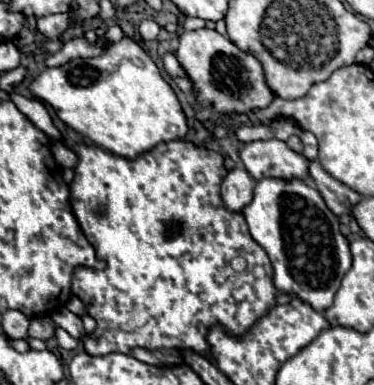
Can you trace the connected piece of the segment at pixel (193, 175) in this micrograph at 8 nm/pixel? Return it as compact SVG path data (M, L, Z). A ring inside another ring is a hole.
M173 140L173 142L157 144L153 150L137 156L135 160L103 152L97 146L77 144L77 146L73 146L73 150L79 156L79 166L75 168L75 178L69 186L71 188L71 200L73 200L73 212L77 216L77 222L83 228L85 236L93 244L93 248L97 252L97 260L101 260L105 264L103 268L77 268L77 272L73 274L73 282L71 282L73 294L79 296L79 300L85 304L87 314L97 320L95 332L83 338L83 346L91 356L105 356L105 354L111 354L111 352L131 354L131 350L139 346L139 348L145 348L145 350L179 350L179 352L191 350L191 352L203 354L205 358L213 360L211 358L211 348L209 348L209 342L207 342L207 332L213 326L217 326L217 324L223 326L229 336L241 336L241 334L249 332L251 326L255 326L259 318L267 316L267 312L277 306L277 288L273 284L273 266L269 262L267 252L251 238L243 214L227 210L227 206L221 200L219 188L221 188L221 180L225 178L227 170L223 166L223 156L219 152L207 150L203 146L195 146L193 142L187 142L187 140ZM235 256L245 258L247 268L243 272L235 272L231 268L231 260Z

